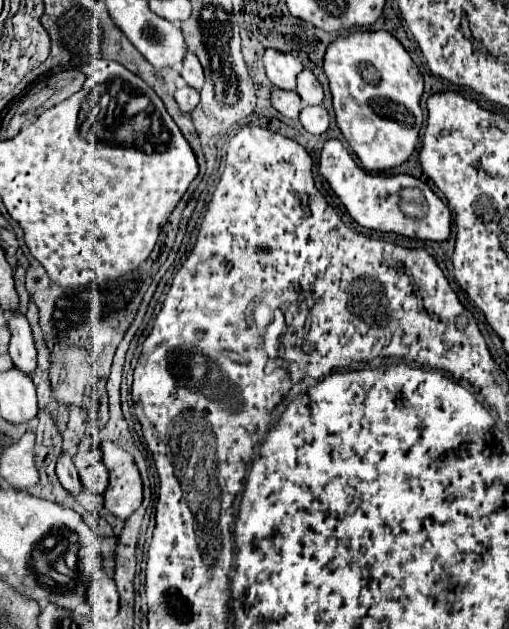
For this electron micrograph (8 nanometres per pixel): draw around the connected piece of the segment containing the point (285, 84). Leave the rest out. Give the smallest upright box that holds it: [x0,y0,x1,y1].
[264,48,304,90]

